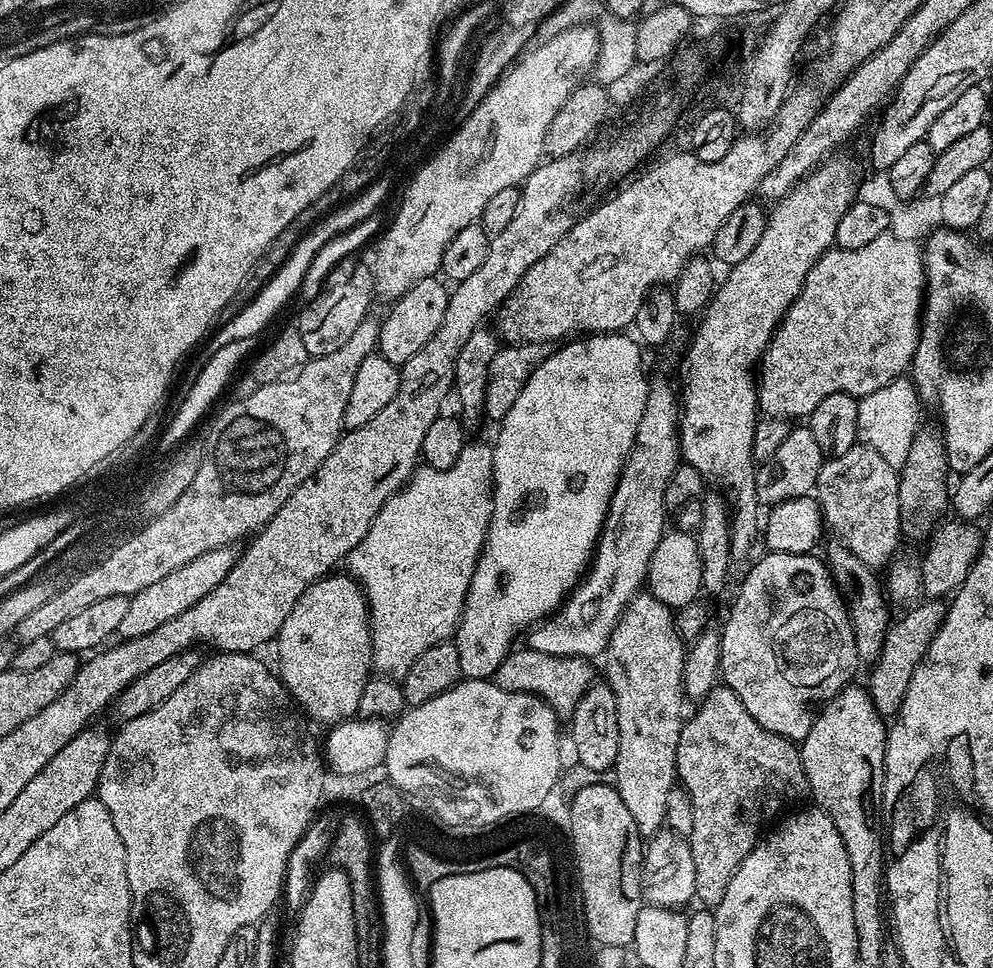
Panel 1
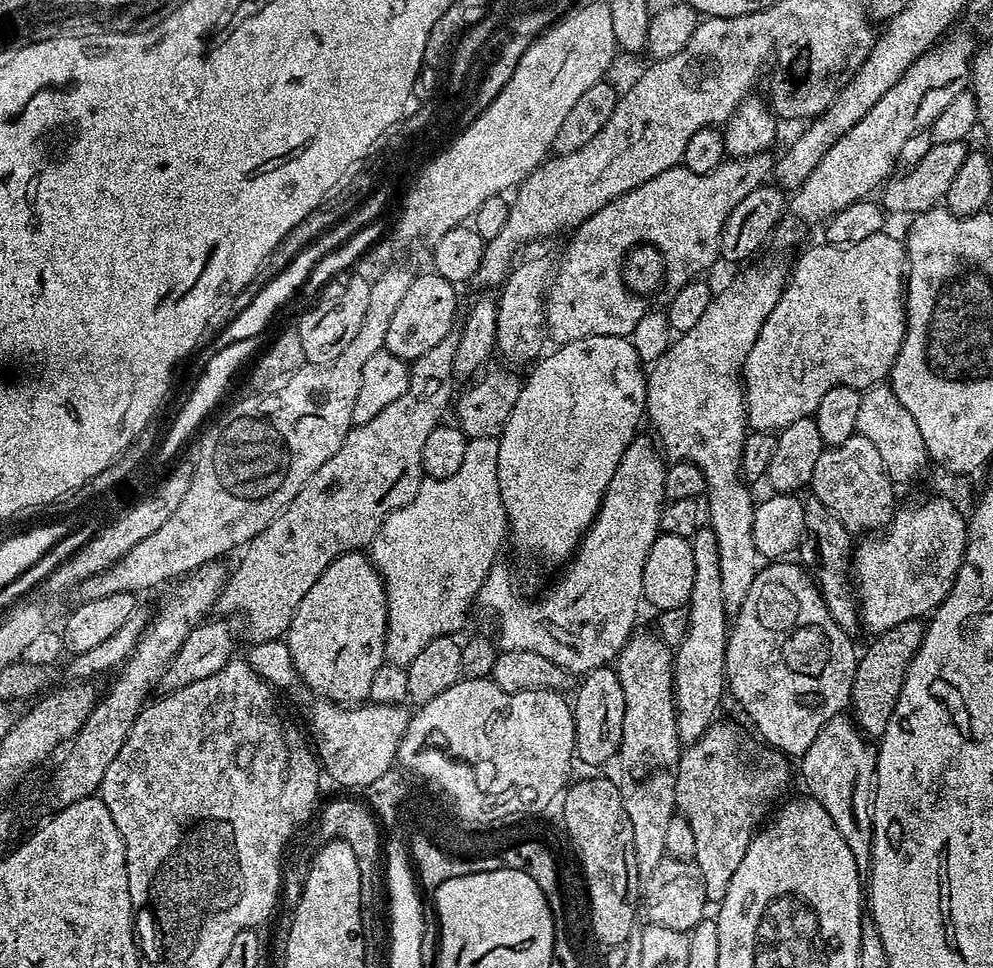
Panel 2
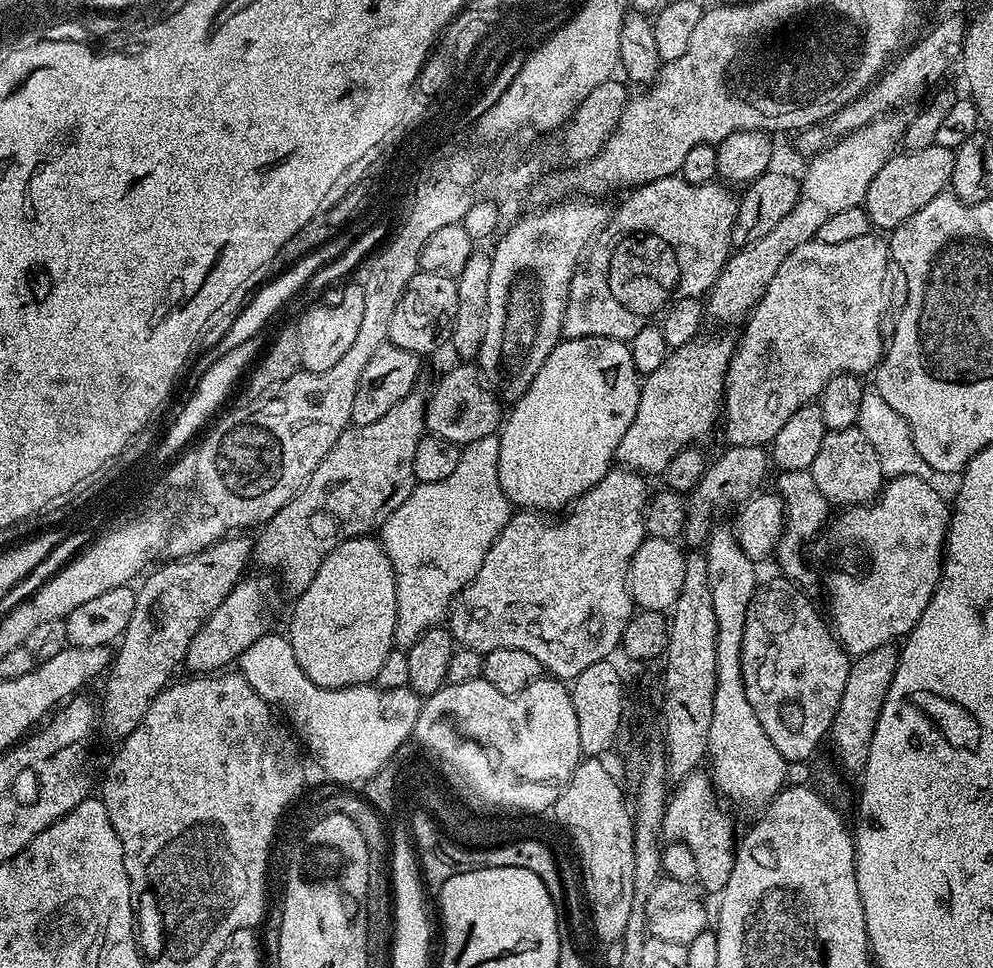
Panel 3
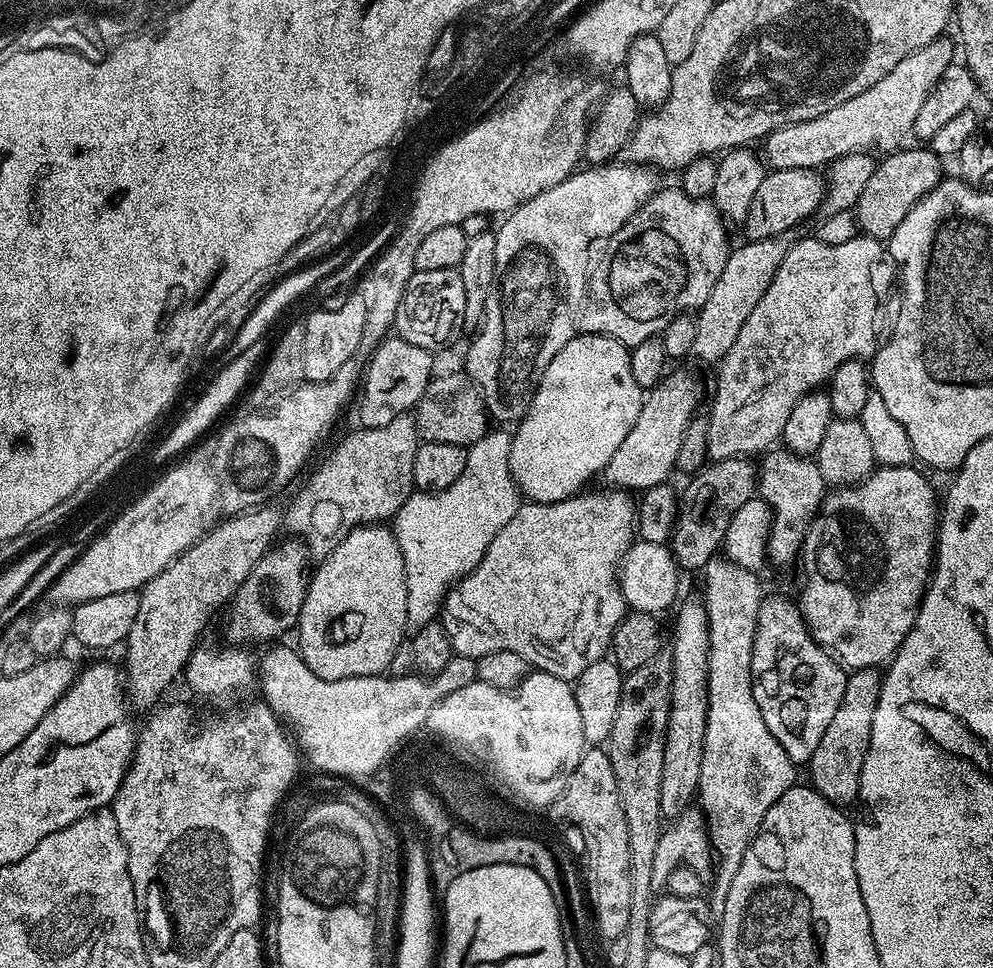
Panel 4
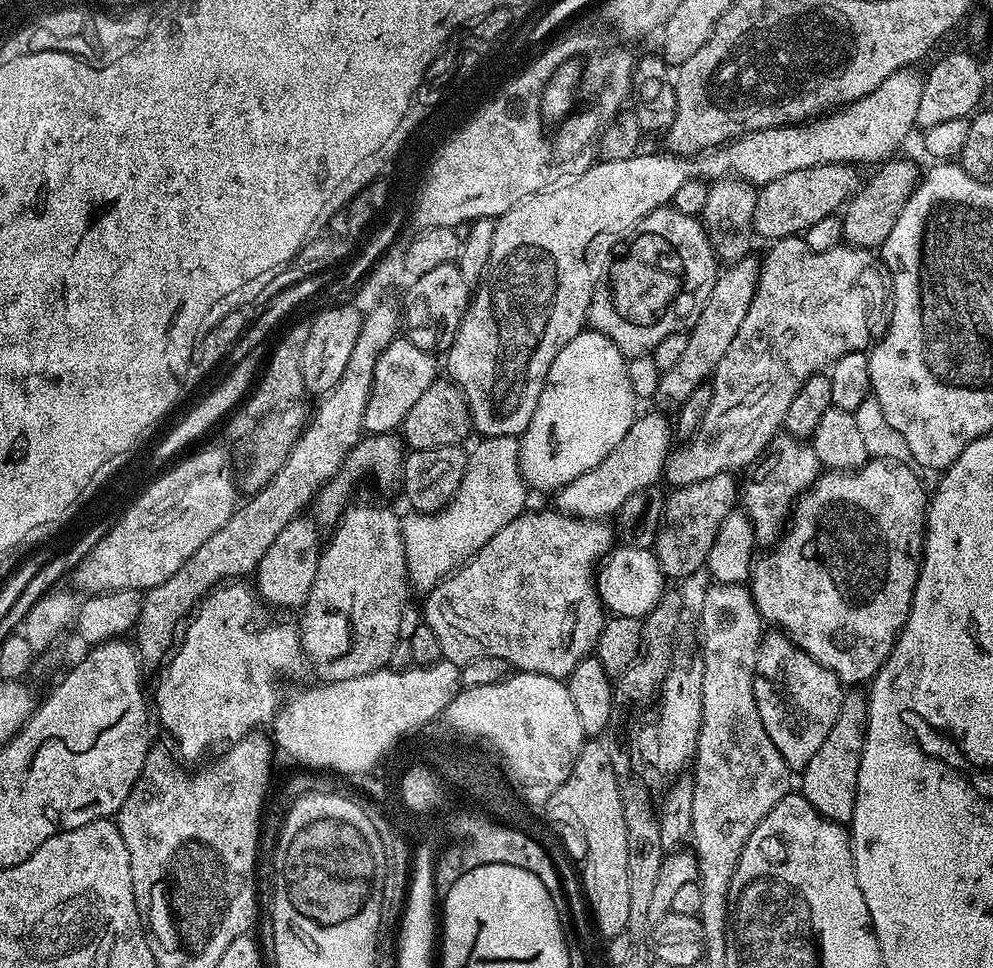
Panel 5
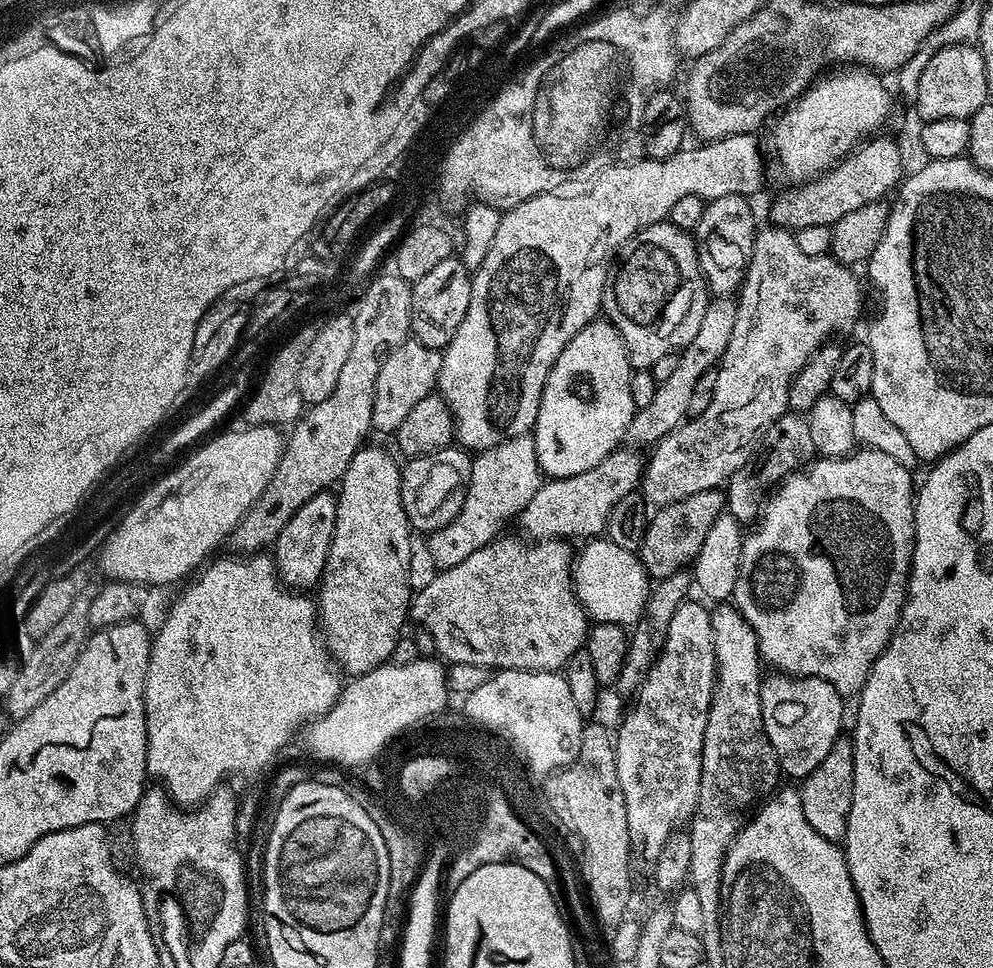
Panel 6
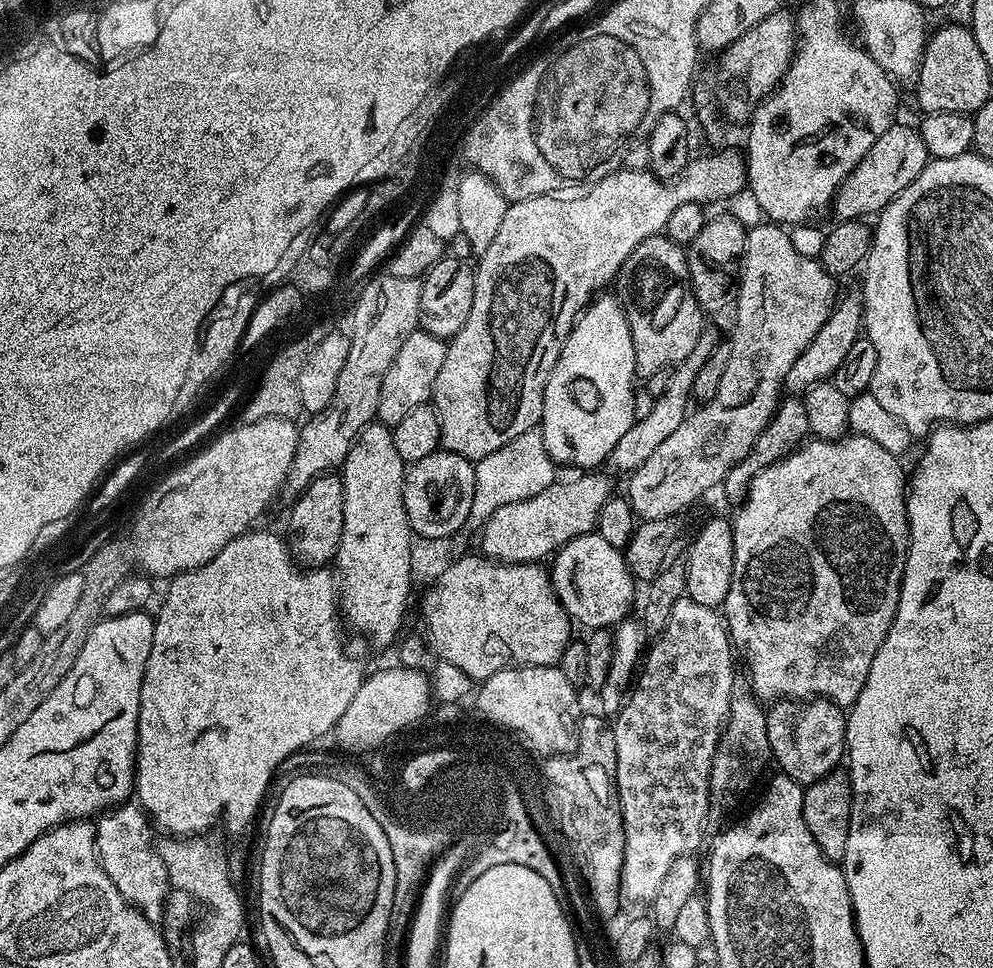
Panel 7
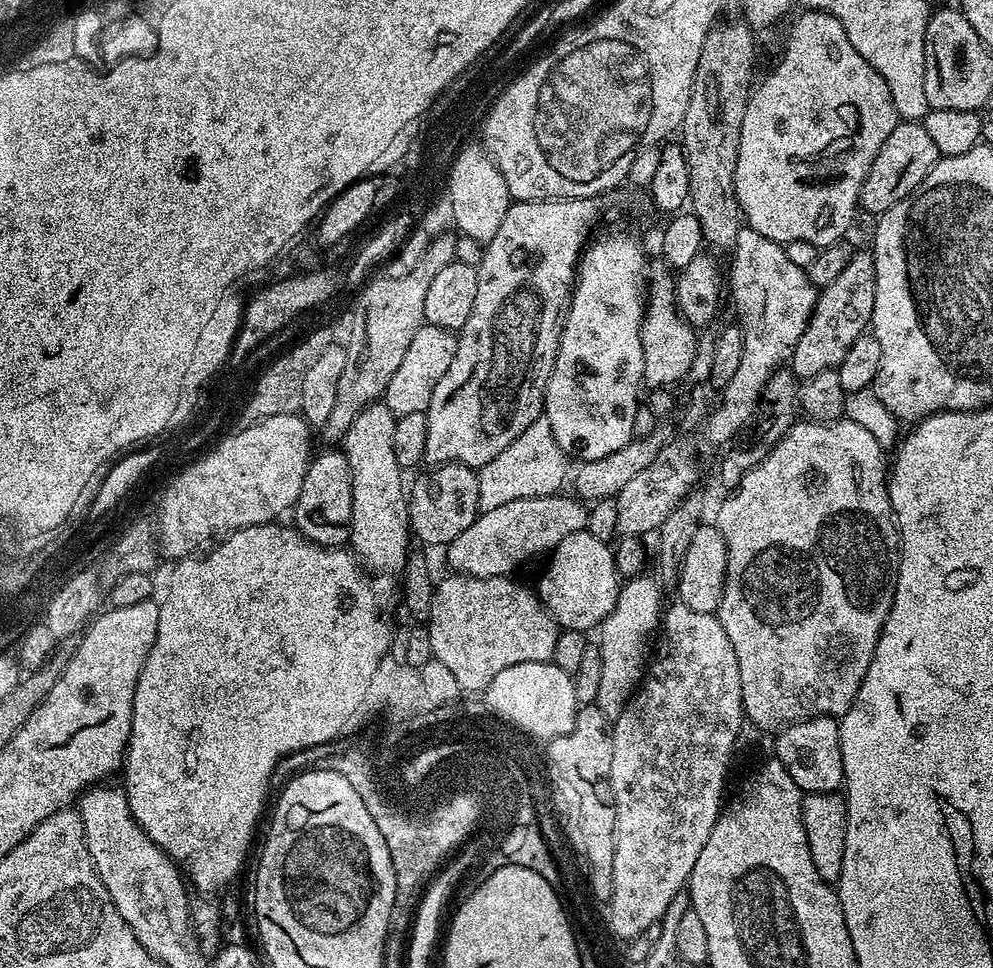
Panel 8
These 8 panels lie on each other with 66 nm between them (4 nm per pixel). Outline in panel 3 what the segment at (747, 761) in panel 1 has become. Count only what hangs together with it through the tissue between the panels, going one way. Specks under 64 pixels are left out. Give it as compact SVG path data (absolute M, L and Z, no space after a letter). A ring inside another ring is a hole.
M707 771L691 772L679 784L680 789L671 793L668 806L664 809L663 835L675 838L694 850L694 862L698 862L696 880L705 893L723 893L726 882L730 882L730 870L734 870L736 861L734 840L732 844L732 820L720 809L716 785Z

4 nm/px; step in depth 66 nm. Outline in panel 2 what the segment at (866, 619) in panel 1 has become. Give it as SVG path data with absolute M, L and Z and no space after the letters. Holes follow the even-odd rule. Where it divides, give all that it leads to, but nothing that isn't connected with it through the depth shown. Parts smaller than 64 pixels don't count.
M813 498L809 499L804 504L804 512L806 535L798 548L798 555L801 556L799 559L802 561L803 567L812 573L812 579L820 588L822 598L830 610L830 618L834 618L834 622L838 622L838 626L842 626L842 630L847 636L859 637L859 632L862 632L860 605L850 579L850 565L854 551L853 537L847 526L822 502Z

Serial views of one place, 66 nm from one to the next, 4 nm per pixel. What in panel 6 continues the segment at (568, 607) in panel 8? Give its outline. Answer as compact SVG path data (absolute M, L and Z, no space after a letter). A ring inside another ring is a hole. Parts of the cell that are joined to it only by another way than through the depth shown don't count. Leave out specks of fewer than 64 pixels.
M592 538L584 549L577 551L572 566L572 588L589 621L635 626L644 615L650 591L650 577L639 555L616 546L607 538Z

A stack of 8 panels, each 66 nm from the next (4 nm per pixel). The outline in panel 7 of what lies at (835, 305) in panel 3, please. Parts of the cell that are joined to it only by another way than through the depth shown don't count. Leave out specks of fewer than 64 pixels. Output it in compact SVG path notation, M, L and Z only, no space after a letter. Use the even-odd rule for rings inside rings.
M763 223L749 227L744 237L744 255L738 265L738 287L734 292L736 329L730 337L730 362L726 362L726 371L714 398L703 401L697 407L700 409L688 415L682 426L678 426L678 430L674 430L674 434L670 434L670 438L666 438L666 442L662 442L662 446L658 446L658 450L654 450L654 454L631 473L629 480L632 481L628 484L626 497L641 521L676 518L679 512L686 511L711 488L719 489L723 485L726 474L730 474L730 470L750 454L754 442L772 421L776 406L782 399L782 385L790 366L798 362L798 354L810 346L814 334L818 334L836 305L837 277L824 269L819 259L802 258L781 225Z

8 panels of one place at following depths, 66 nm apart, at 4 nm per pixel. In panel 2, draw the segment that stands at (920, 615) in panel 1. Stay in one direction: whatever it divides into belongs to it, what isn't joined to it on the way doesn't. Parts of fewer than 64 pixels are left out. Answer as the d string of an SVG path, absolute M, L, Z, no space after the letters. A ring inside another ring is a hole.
M923 619L900 622L898 626L890 626L890 630L879 633L868 649L859 653L852 687L850 715L856 721L857 728L869 738L878 738L886 730L886 722L890 722L890 714L894 714L894 706L898 702L898 694L902 694L902 682L906 678L906 670L922 644L926 624Z

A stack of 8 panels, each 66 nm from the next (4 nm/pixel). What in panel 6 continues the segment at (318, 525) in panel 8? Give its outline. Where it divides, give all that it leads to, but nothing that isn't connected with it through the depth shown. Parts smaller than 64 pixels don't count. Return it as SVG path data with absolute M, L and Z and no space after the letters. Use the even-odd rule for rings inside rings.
M325 490L304 503L295 512L294 517L290 518L290 522L282 526L282 530L276 535L274 559L276 570L287 587L293 590L308 590L308 587L315 587L319 583L328 560L336 520L336 496Z

